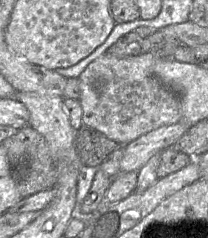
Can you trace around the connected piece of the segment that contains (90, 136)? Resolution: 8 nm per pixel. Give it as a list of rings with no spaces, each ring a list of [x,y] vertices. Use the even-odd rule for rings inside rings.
[[[86,125],[76,130],[75,148],[84,166],[98,168],[106,156],[119,146],[117,142]]]

